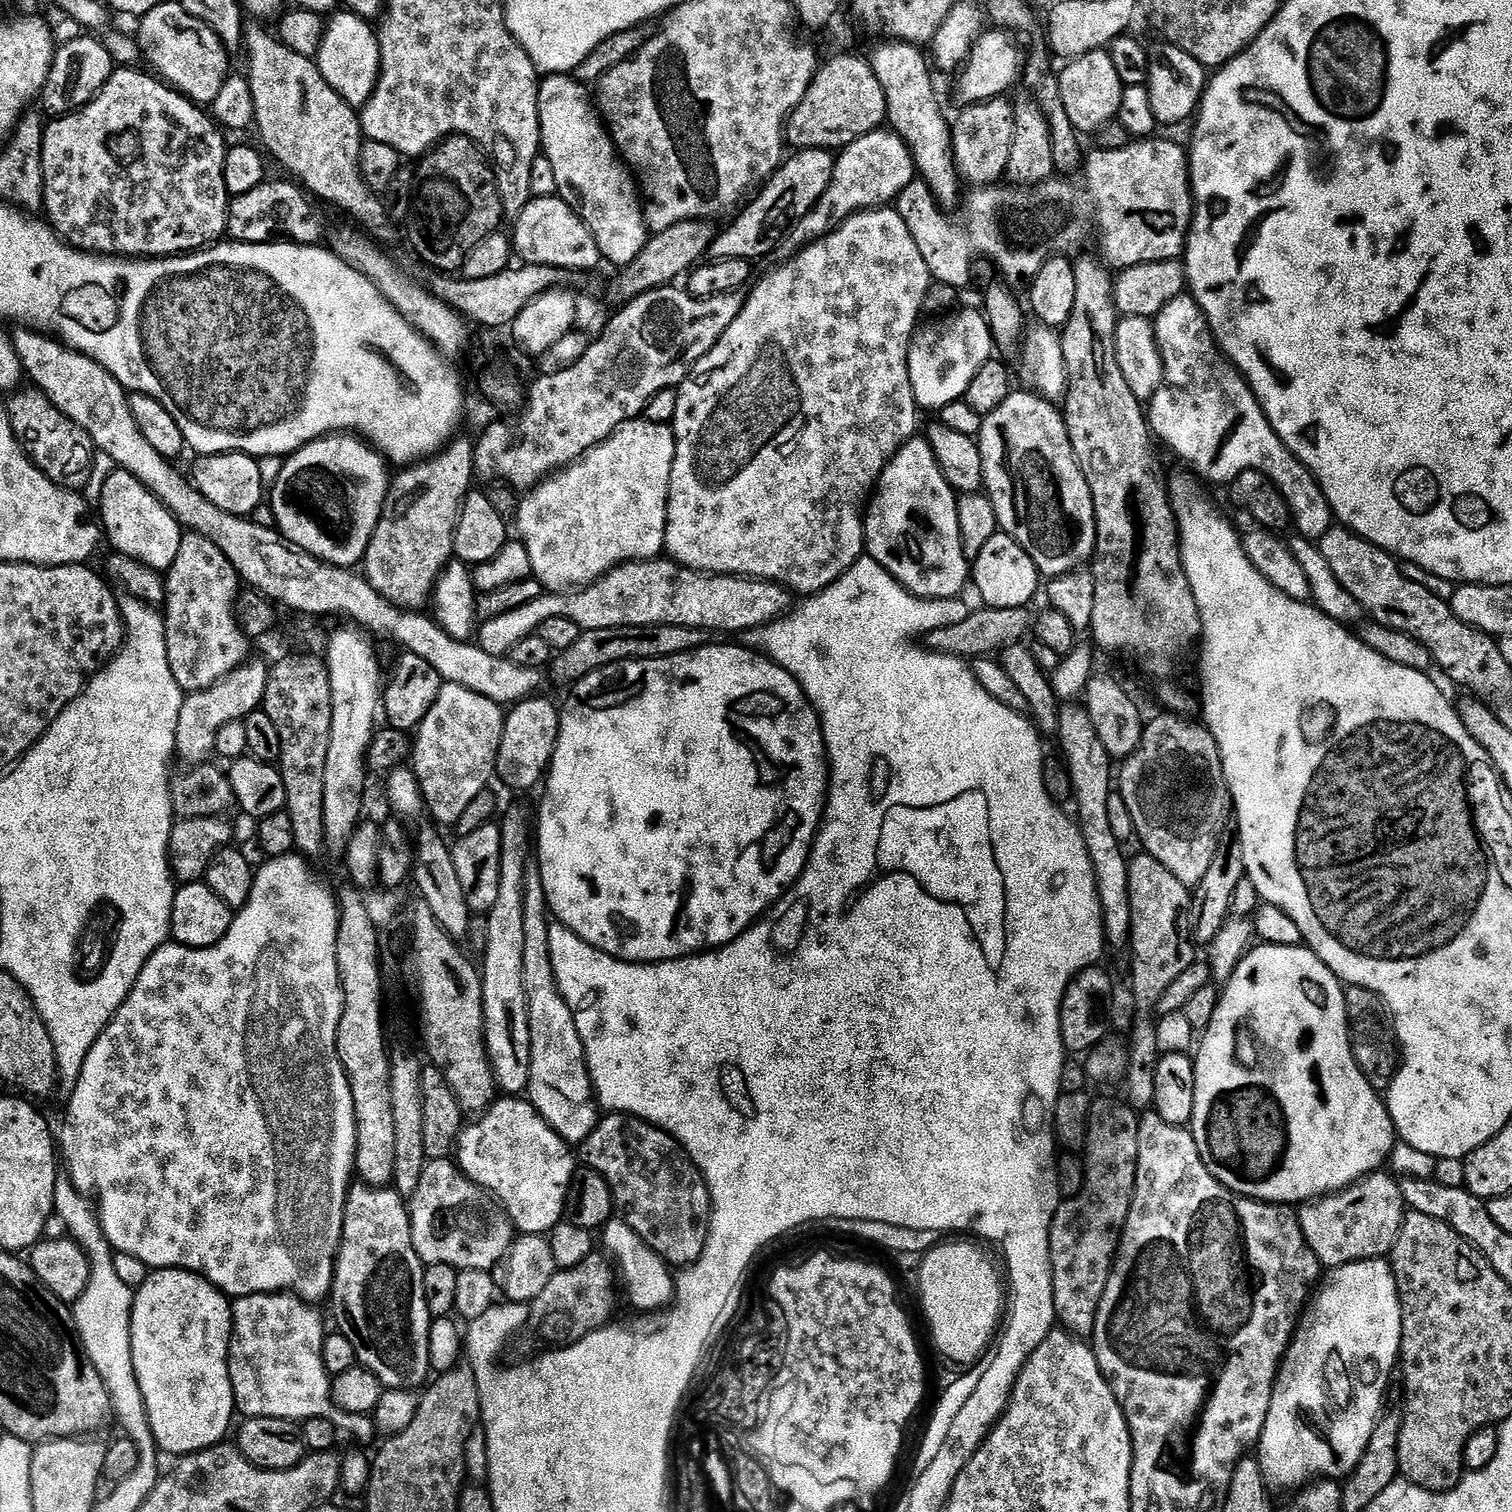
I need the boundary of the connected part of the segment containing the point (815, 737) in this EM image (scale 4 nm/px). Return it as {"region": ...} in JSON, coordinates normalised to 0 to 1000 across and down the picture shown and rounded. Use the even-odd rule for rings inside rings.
{"region":[[[468,426],[466,429],[461,427],[456,431],[445,434],[438,434],[432,437],[412,437],[408,439],[396,442],[381,452],[378,456],[378,461],[370,468],[370,485],[368,489],[365,505],[361,511],[361,518],[359,519],[360,521],[360,527],[357,529],[357,543],[355,545],[354,543],[353,545],[353,553],[356,556],[356,561],[357,558],[356,575],[364,605],[370,610],[374,612],[379,618],[384,619],[390,626],[393,626],[396,630],[400,630],[402,632],[405,632],[407,635],[415,635],[417,638],[437,638],[438,635],[450,635],[452,632],[477,627],[479,624],[482,624],[485,620],[490,619],[494,614],[497,613],[503,606],[506,605],[508,601],[529,581],[534,571],[537,557],[540,555],[540,550],[544,544],[549,518],[549,506],[545,496],[545,483],[542,482],[542,473],[537,468],[530,454],[519,442],[511,439],[507,434],[501,433],[497,428],[487,426]]]}

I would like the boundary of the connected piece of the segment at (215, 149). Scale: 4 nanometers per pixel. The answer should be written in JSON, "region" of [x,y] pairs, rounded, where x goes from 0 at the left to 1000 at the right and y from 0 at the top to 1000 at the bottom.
{"region":[[[86,44],[75,47],[74,51],[67,57],[66,62],[56,71],[35,79],[35,82],[29,85],[29,96],[26,106],[29,113],[28,136],[29,135],[30,139],[32,140],[30,146],[42,161],[52,164],[54,167],[77,171],[108,171],[128,167],[145,159],[149,155],[151,149],[152,130],[147,113],[147,97],[146,98],[145,94],[143,93],[143,87],[140,85],[141,80],[138,77],[135,77],[132,75],[134,73],[130,69],[125,67],[113,58],[109,57],[101,50],[95,50],[90,47],[93,46]]]}

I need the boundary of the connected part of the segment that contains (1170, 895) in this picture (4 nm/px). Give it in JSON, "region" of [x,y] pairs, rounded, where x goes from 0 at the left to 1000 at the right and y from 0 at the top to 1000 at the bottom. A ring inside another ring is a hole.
{"region":[[[753,565],[746,570],[746,599],[749,605],[747,625],[749,624],[749,661],[755,672],[749,683],[746,697],[745,718],[749,725],[763,724],[762,716],[765,712],[765,704],[769,698],[765,687],[765,675],[763,670],[769,657],[790,636],[788,624],[789,591],[779,583],[769,570],[763,566]]]}

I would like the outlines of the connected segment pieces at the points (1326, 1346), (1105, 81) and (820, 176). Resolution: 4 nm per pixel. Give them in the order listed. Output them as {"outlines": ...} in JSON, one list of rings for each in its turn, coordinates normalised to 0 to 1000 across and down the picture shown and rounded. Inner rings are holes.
{"outlines":[[[[899,833],[882,839],[875,845],[872,852],[873,855],[867,858],[854,882],[854,887],[852,888],[852,894],[849,895],[844,909],[840,933],[833,949],[833,973],[841,983],[842,981],[844,984],[857,985],[868,978],[894,976],[914,936],[915,920],[918,918],[921,905],[922,907],[925,902],[926,887],[923,885],[918,886],[918,864],[920,862],[921,864],[922,860],[919,856],[919,839],[917,835]]],[[[732,34],[720,34],[712,40],[706,40],[703,44],[700,48],[701,64],[712,88],[725,89],[741,76],[745,57],[739,52],[739,46],[737,46],[737,41]]],[[[533,98],[527,100],[518,106],[505,122],[505,125],[497,132],[497,136],[482,149],[474,155],[471,161],[470,171],[491,171],[502,173],[502,169],[513,167],[515,159],[527,146],[536,140],[546,128],[546,123],[549,123],[550,113],[553,109],[553,103],[547,98]]]]}

